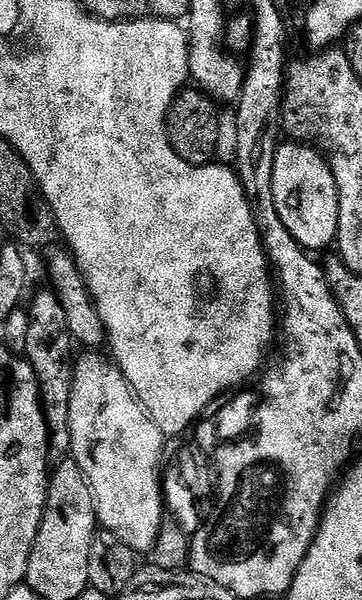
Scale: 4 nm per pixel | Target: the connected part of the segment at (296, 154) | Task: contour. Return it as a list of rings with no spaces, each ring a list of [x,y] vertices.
[[[292,140],[278,146],[275,152],[275,208],[279,208],[279,220],[287,224],[287,232],[295,236],[303,249],[317,252],[328,246],[330,249],[336,243],[339,196],[329,160],[320,150]]]

